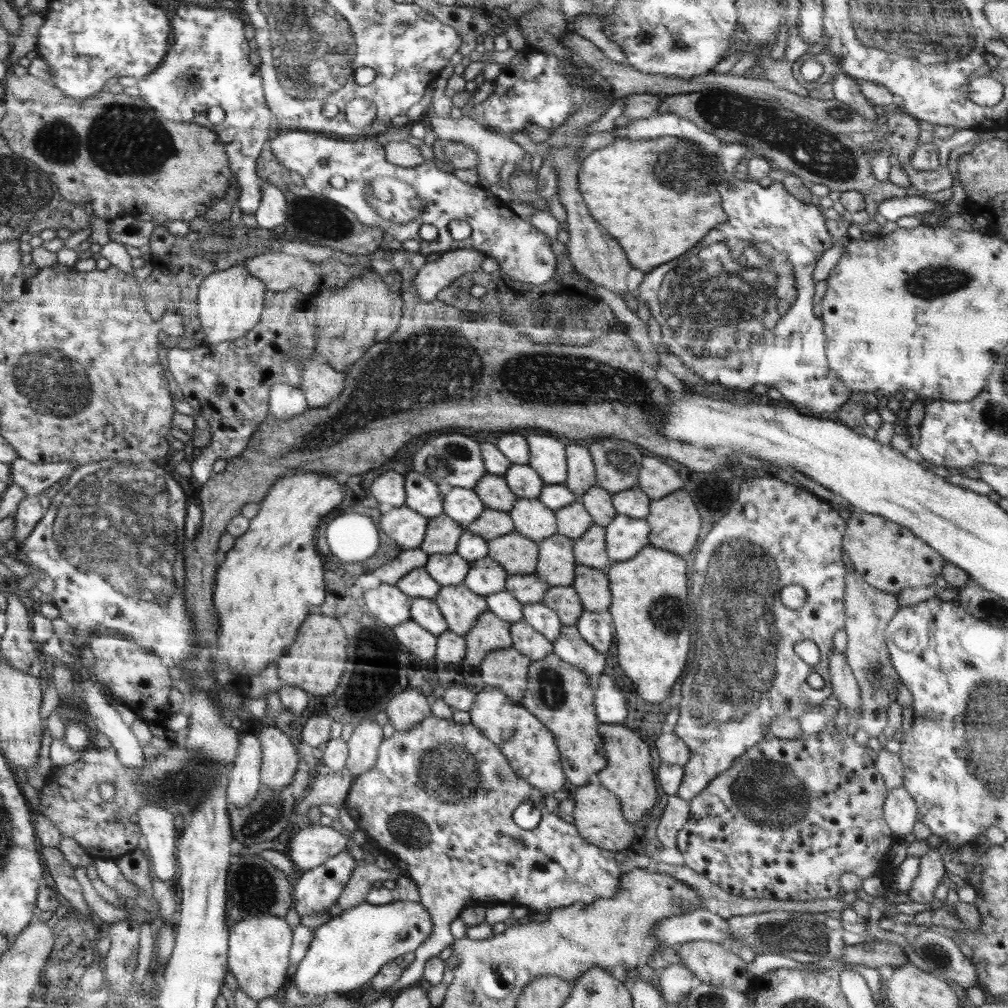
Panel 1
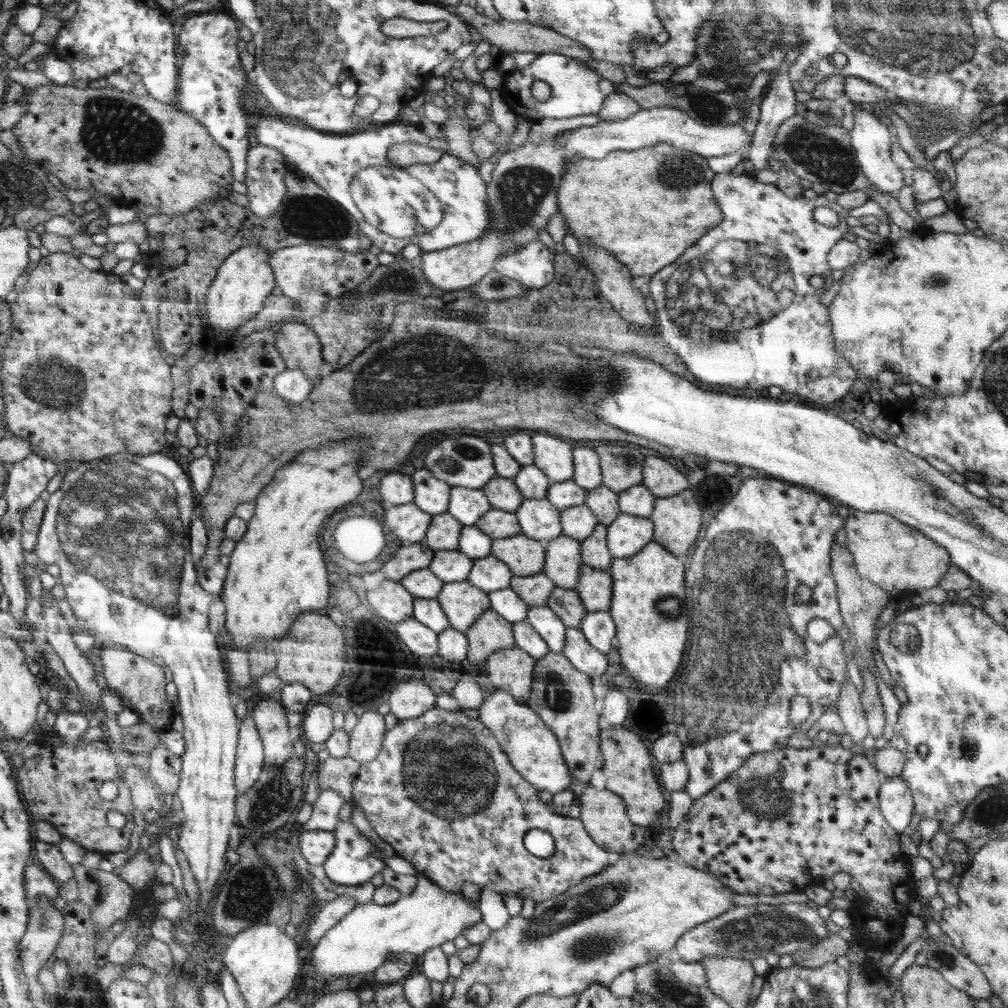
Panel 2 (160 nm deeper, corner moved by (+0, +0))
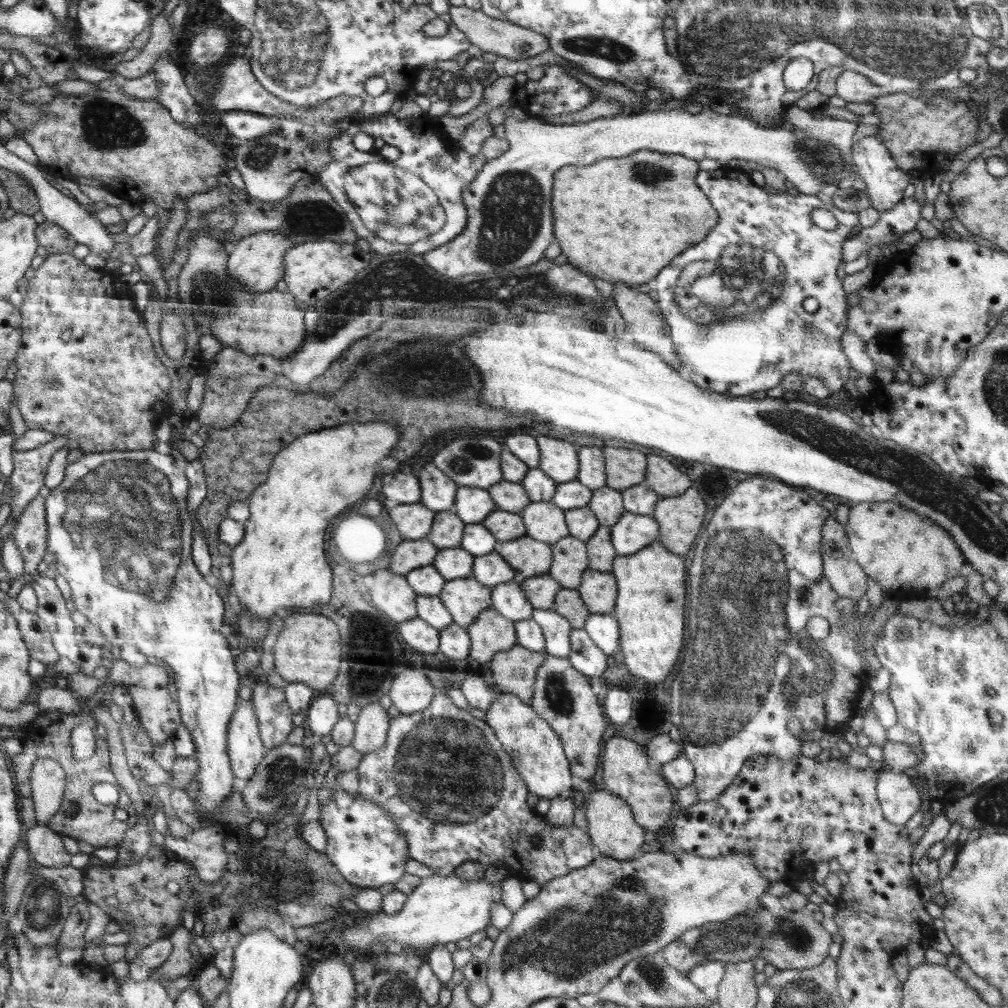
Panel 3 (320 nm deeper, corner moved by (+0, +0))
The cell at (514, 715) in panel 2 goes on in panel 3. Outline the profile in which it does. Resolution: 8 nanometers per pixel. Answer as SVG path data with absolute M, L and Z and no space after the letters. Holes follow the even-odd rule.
M497 692L485 713L484 721L493 728L495 737L524 779L528 792L536 794L539 799L552 800L572 789L572 774L560 737L529 704L522 702L515 694Z

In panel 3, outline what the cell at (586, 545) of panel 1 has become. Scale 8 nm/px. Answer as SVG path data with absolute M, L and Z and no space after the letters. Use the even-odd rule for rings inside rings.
M599 526L598 530L585 541L589 568L595 571L611 573L617 556L611 543L611 526Z

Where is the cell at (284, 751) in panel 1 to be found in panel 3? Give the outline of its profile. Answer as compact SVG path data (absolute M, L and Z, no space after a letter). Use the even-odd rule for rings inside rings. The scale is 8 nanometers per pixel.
M256 680L251 701L260 720L262 742L268 750L286 743L286 736L294 728L287 700L284 688L275 688L266 681Z

